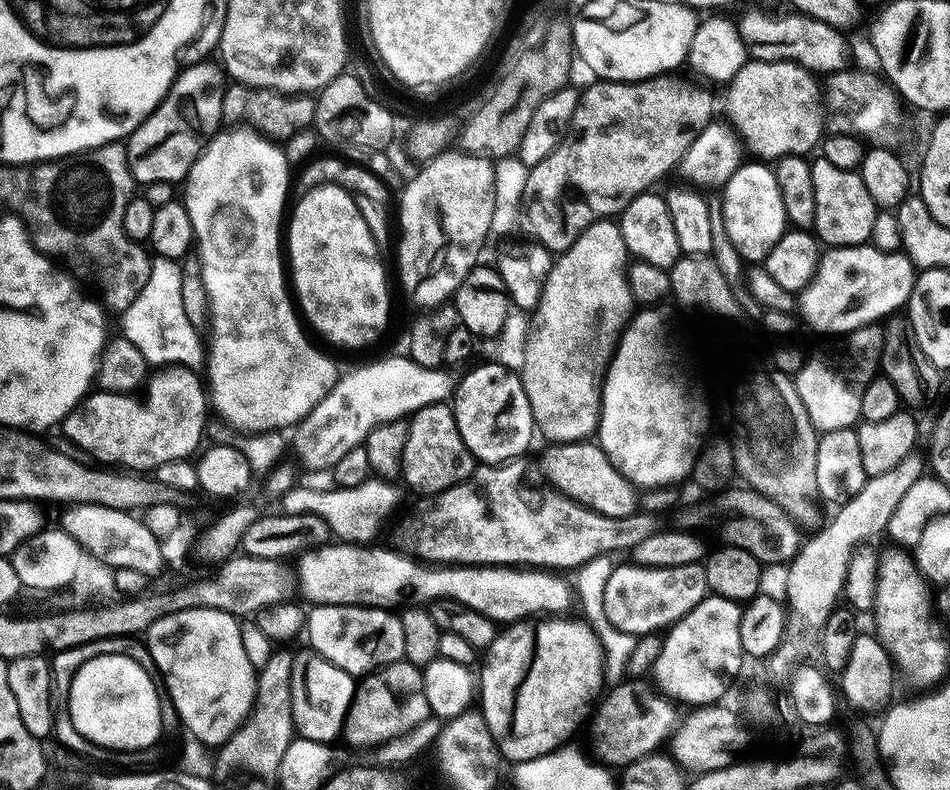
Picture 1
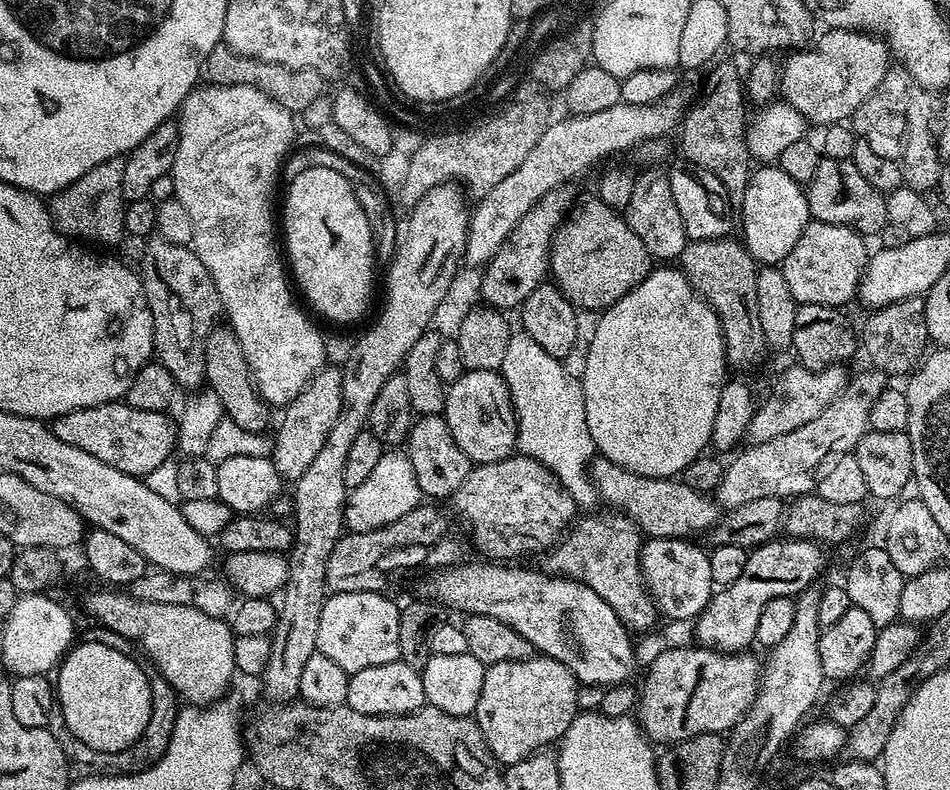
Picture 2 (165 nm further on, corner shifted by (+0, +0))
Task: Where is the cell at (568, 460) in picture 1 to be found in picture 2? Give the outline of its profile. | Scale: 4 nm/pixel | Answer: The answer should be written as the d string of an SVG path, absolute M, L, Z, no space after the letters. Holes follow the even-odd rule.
M599 454L592 456L586 473L593 487L596 488L597 497L603 503L605 500L610 507L625 512L629 516L627 519L641 533L645 532L643 534L645 537L658 540L688 538L692 536L691 532L698 532L702 528L711 529L718 519L718 508L713 497L703 492L695 492L684 485L680 478L643 476L626 470L610 462L610 458Z

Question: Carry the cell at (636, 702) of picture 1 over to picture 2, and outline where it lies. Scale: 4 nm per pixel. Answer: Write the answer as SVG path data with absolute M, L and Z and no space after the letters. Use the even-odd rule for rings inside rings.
M699 646L692 648L668 648L652 660L648 677L638 692L638 724L649 741L657 740L660 746L679 744L703 732L727 733L735 728L743 714L756 697L761 665L756 664L752 654L723 654L705 650Z

